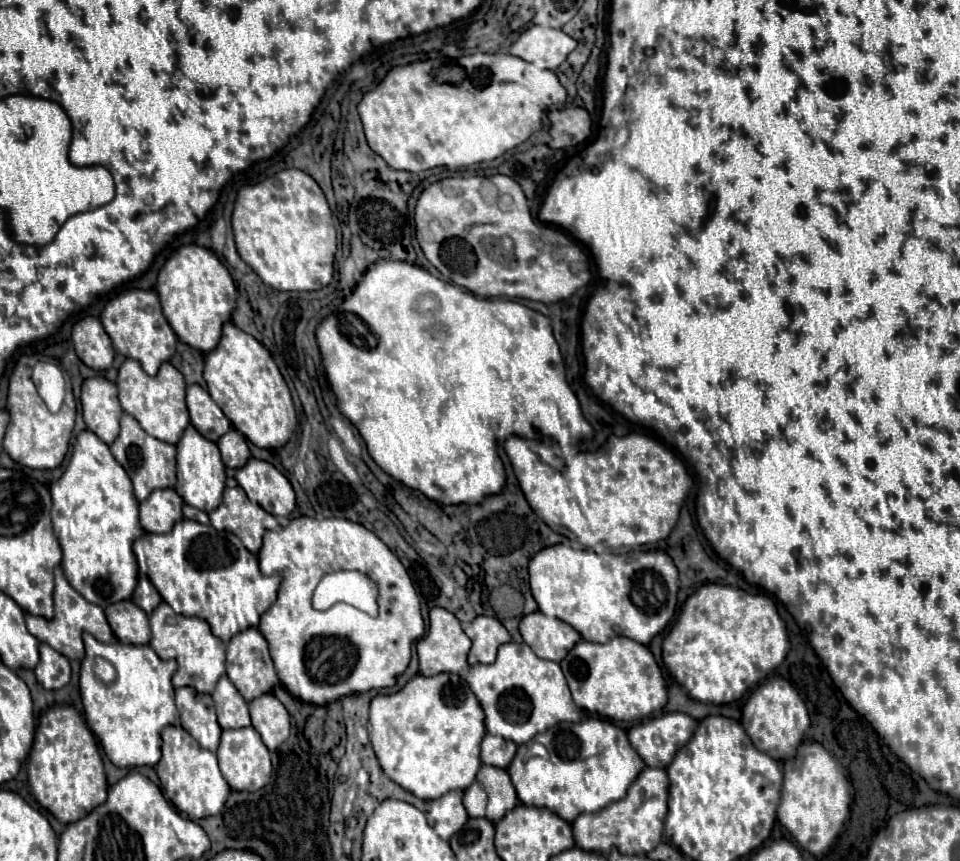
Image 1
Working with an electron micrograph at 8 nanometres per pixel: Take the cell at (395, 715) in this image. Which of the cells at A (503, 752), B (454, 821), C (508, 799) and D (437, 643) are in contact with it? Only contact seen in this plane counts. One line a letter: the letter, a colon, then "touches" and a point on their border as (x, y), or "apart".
A: touches (478, 749)
B: touches (446, 793)
C: touches (473, 780)
D: touches (440, 673)

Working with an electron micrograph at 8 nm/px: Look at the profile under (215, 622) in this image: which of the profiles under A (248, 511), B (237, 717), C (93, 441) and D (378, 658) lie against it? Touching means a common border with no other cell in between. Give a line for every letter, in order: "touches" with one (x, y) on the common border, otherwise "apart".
A: touches (235, 535)
B: apart
C: touches (135, 554)
D: touches (277, 588)

